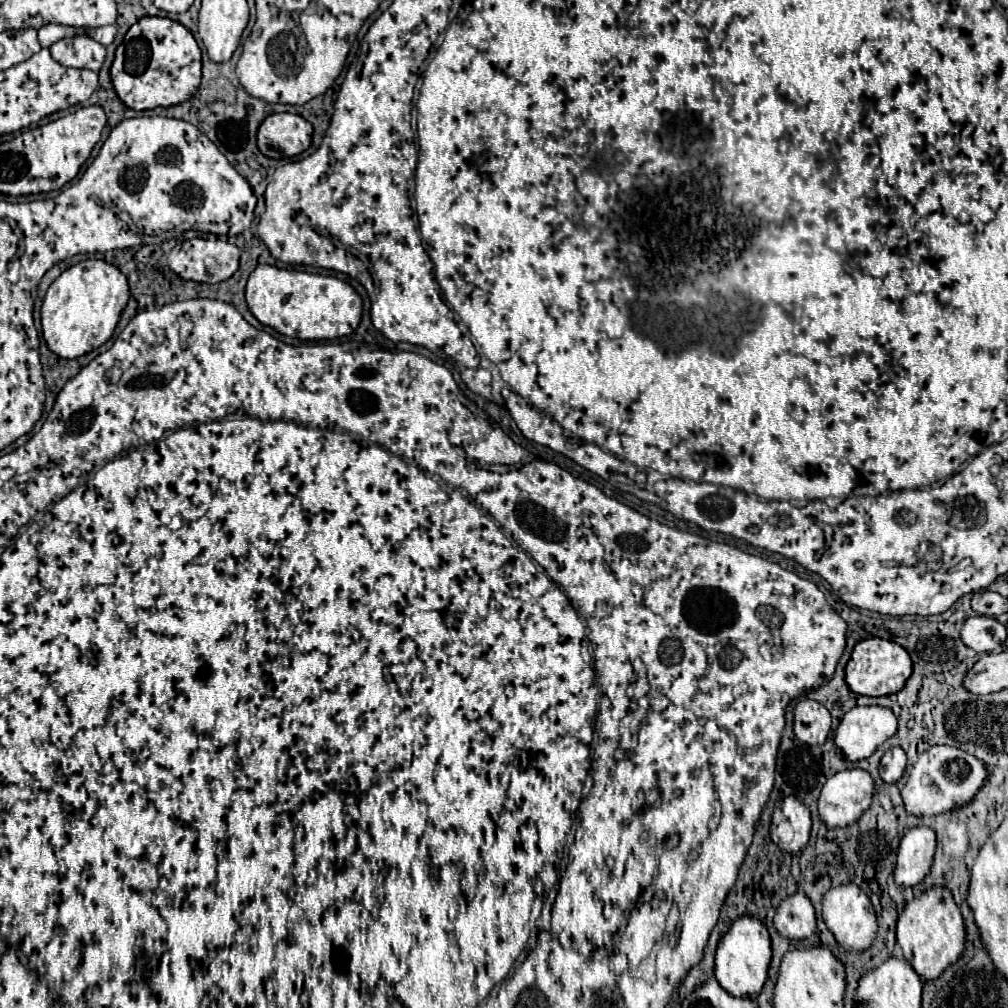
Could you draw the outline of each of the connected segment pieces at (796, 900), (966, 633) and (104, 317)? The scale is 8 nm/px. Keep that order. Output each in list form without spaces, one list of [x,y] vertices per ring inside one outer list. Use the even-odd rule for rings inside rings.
[[[797,890],[793,896],[785,898],[779,904],[773,926],[781,936],[789,940],[805,940],[815,934],[817,930],[815,908],[803,890]]]
[[[991,616],[967,618],[967,622],[961,630],[963,644],[973,648],[975,652],[993,652],[993,650],[1001,648],[1005,638],[1007,638],[1005,626]]]
[[[83,260],[67,268],[47,290],[41,306],[43,338],[51,352],[61,358],[79,358],[105,344],[129,302],[129,286],[125,274],[105,260]]]

